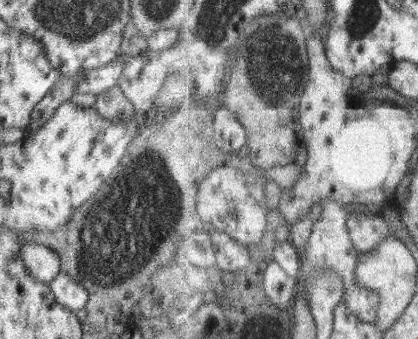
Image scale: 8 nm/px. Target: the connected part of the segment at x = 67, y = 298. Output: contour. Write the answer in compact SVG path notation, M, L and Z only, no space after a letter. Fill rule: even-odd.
M59 273L50 283L50 289L59 304L70 311L78 312L86 307L88 291L72 276Z

